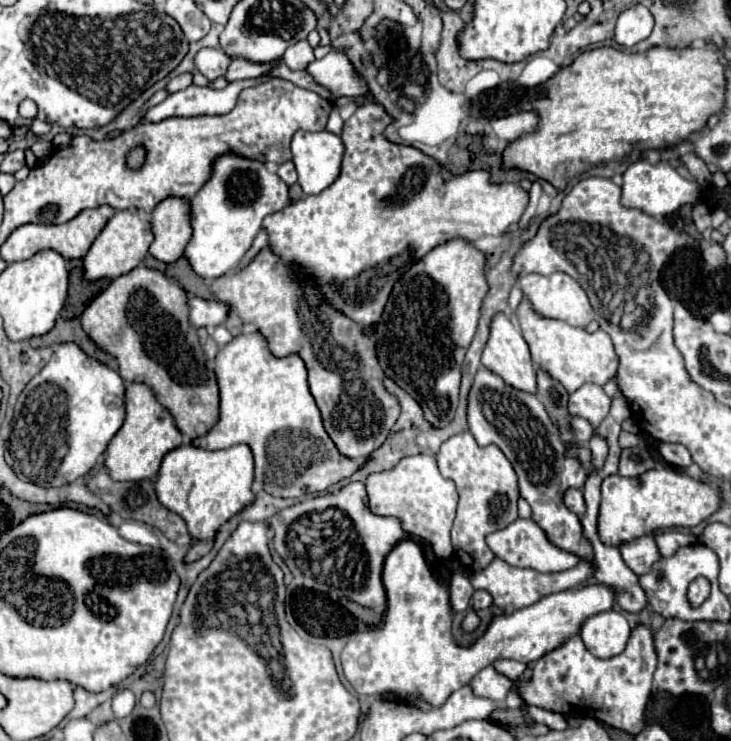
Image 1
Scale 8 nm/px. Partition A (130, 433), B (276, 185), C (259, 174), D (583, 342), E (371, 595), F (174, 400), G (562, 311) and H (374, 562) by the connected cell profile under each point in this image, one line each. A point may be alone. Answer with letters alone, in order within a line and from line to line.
A
B C
D
E H
F
G

